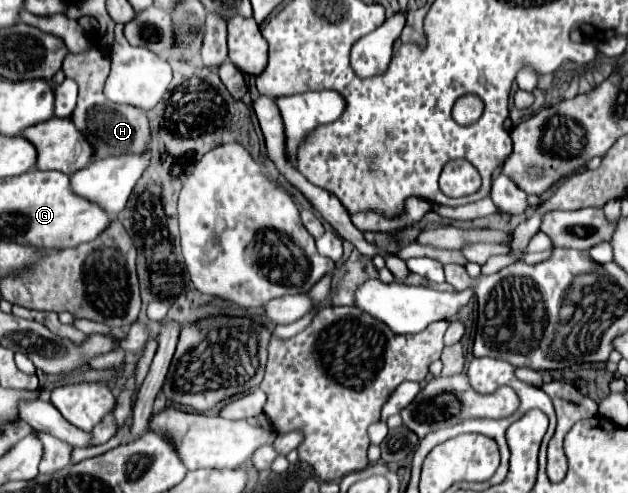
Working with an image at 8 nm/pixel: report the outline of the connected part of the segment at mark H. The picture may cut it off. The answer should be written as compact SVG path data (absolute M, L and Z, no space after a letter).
M99 46L83 54L69 54L63 62L65 76L79 84L79 100L71 120L79 130L85 130L83 134L87 136L87 140L91 140L91 146L97 152L95 160L103 160L107 156L119 156L123 152L143 154L151 142L149 120L139 108L113 104L103 96L103 84L109 76L109 66L111 60L101 52Z

